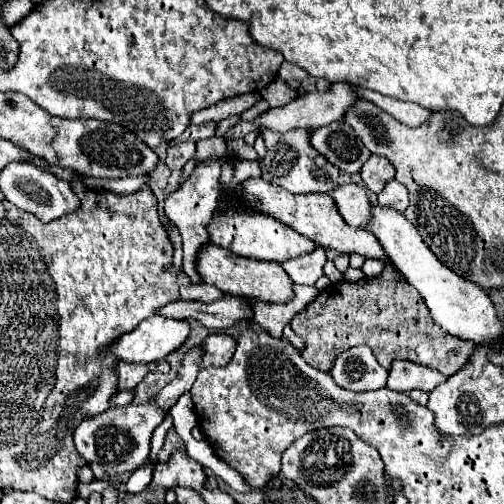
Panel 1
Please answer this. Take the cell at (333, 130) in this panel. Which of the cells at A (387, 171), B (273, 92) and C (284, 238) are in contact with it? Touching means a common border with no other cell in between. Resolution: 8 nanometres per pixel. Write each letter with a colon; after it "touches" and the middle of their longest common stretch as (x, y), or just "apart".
A: touches (364, 163)
B: apart
C: apart

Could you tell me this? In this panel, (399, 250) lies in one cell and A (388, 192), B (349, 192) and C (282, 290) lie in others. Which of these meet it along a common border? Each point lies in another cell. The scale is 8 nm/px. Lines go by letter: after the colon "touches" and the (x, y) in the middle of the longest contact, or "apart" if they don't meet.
A: touches (390, 208)
B: touches (369, 216)
C: apart

